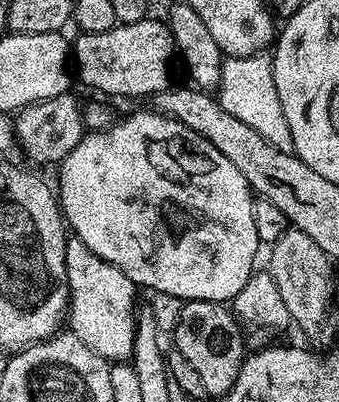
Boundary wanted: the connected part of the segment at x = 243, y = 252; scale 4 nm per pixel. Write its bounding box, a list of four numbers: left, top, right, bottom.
[57,110,261,302]

